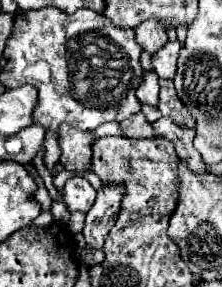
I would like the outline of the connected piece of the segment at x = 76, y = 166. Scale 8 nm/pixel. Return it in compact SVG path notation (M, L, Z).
M63 127L59 131L61 163L69 171L89 171L91 165L91 133L89 131L71 131Z

